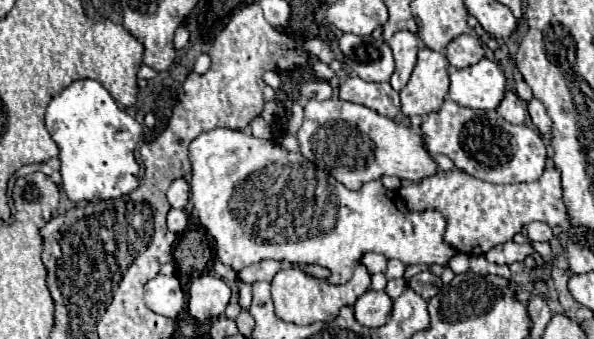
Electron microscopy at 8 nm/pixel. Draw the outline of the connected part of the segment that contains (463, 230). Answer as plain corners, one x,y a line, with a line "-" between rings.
552,164
546,166
544,174
536,182
490,184
460,170
438,170
436,174
426,176
420,182
402,186
398,192
404,198
408,210
438,208
448,220
444,240
458,252
464,252
468,256
486,254
492,246
508,242
514,234
522,232
522,228
534,220
546,222
552,228
568,222
562,198
560,170
556,170
556,166

